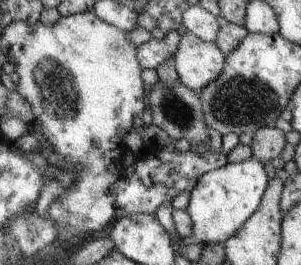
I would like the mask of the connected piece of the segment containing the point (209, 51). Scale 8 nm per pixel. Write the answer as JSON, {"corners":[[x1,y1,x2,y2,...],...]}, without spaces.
{"corners":[[182,31,172,60,179,82,199,94,222,73,225,63,224,55,215,43,202,41,189,31]]}

